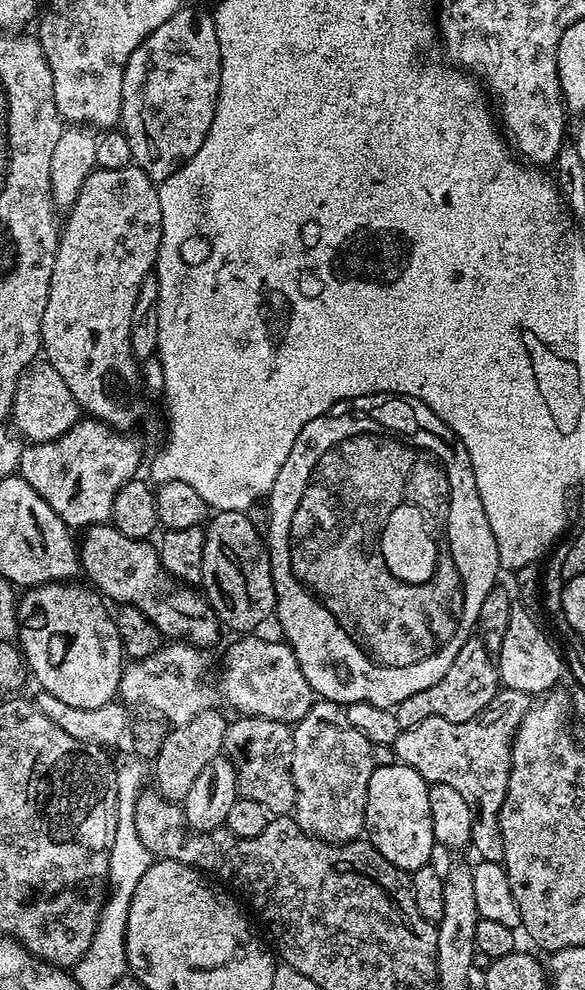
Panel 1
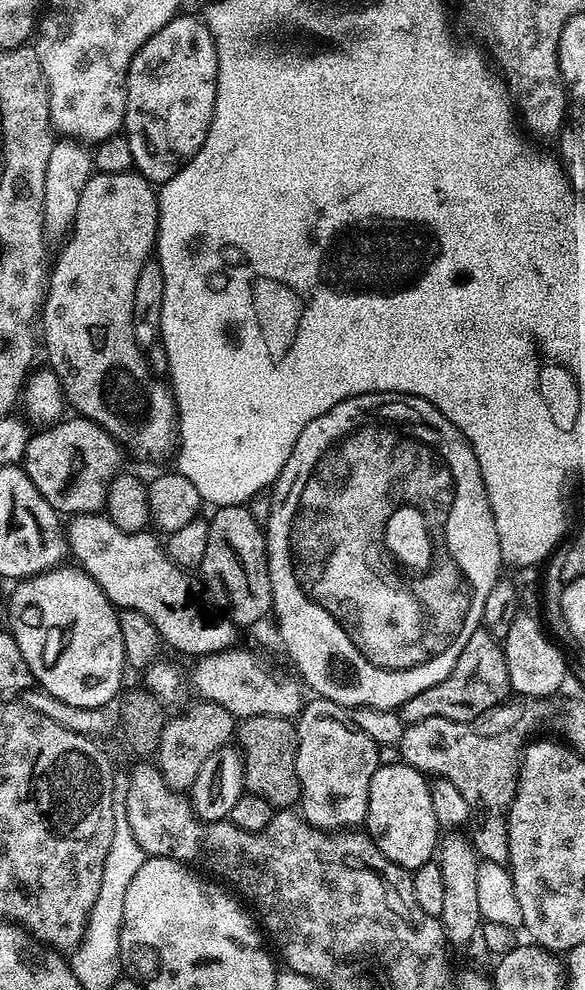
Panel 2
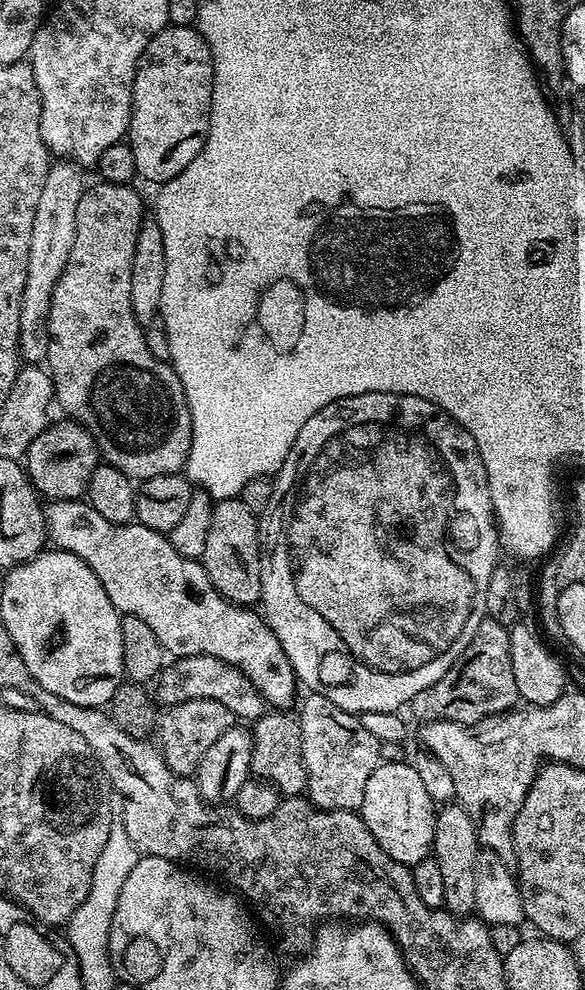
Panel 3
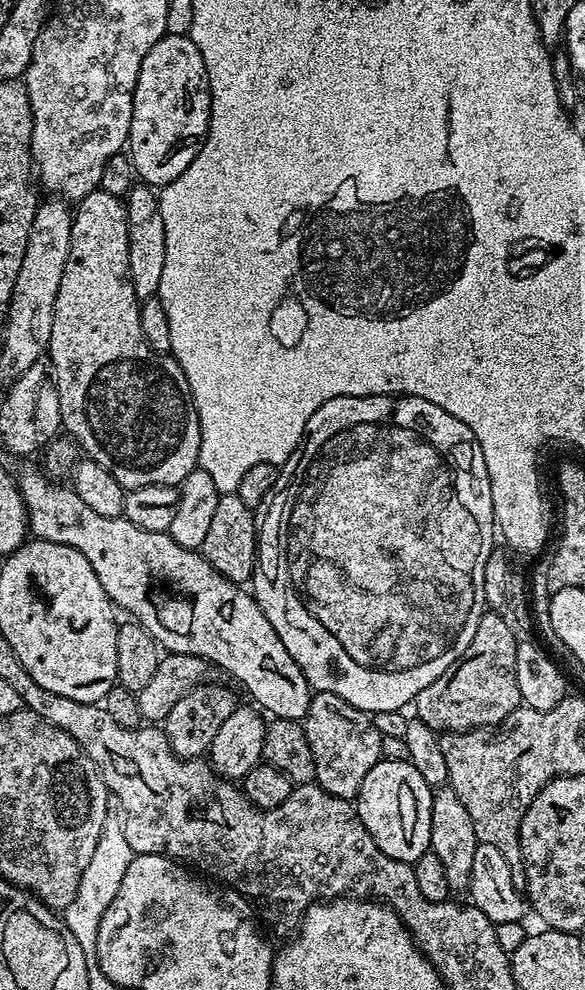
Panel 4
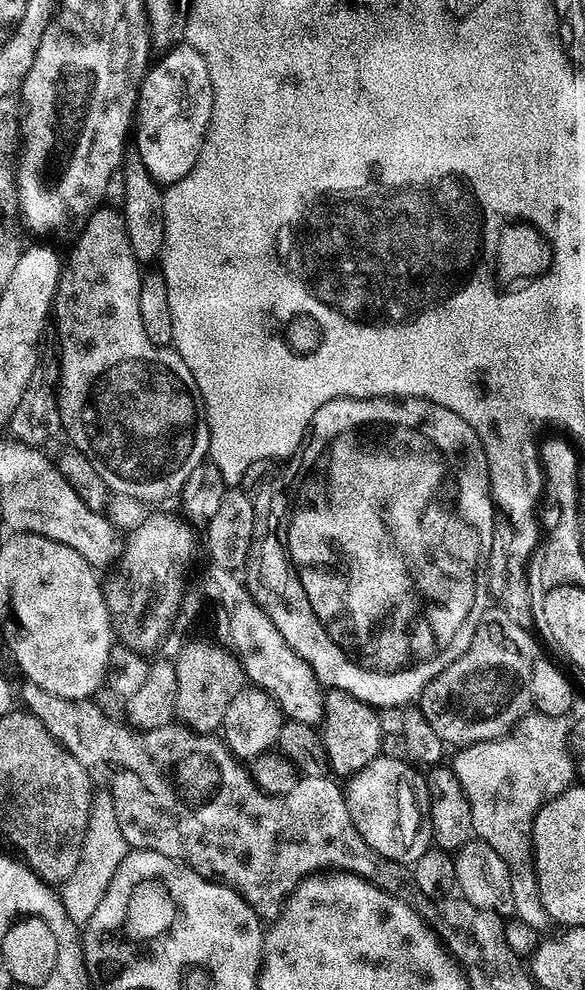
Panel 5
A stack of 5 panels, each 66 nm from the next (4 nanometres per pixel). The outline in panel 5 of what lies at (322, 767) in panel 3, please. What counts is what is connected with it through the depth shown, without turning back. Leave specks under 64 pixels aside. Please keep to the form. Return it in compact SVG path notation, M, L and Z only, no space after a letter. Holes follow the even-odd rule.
M337 688L323 693L322 719L318 731L324 744L328 768L336 778L351 778L356 772L361 772L371 760L381 755L380 743L386 740L382 726L378 726L377 709L354 698L354 694L346 694Z

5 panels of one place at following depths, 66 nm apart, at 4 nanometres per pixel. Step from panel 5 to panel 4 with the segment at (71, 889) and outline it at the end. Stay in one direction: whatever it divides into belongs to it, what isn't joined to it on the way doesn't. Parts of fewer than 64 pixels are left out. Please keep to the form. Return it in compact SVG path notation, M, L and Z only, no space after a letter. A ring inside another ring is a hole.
M109 810L104 819L102 834L98 838L98 846L94 846L94 855L90 857L90 863L86 870L82 870L82 882L78 882L78 890L70 902L62 910L64 924L78 938L82 950L86 954L96 951L98 942L98 926L102 922L102 914L114 902L114 894L118 894L118 886L122 886L122 878L126 875L126 869L130 867L133 852L130 850L130 842L126 842L126 830L121 813Z

